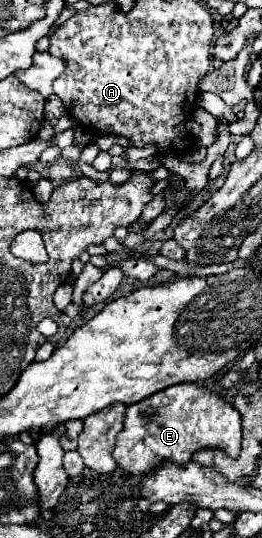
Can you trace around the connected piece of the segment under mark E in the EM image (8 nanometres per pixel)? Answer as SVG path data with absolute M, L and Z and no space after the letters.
M176 384L126 408L124 430L118 434L114 460L126 474L144 478L164 462L184 466L192 454L202 448L214 448L228 456L238 456L240 440L240 414L232 404L202 386Z

